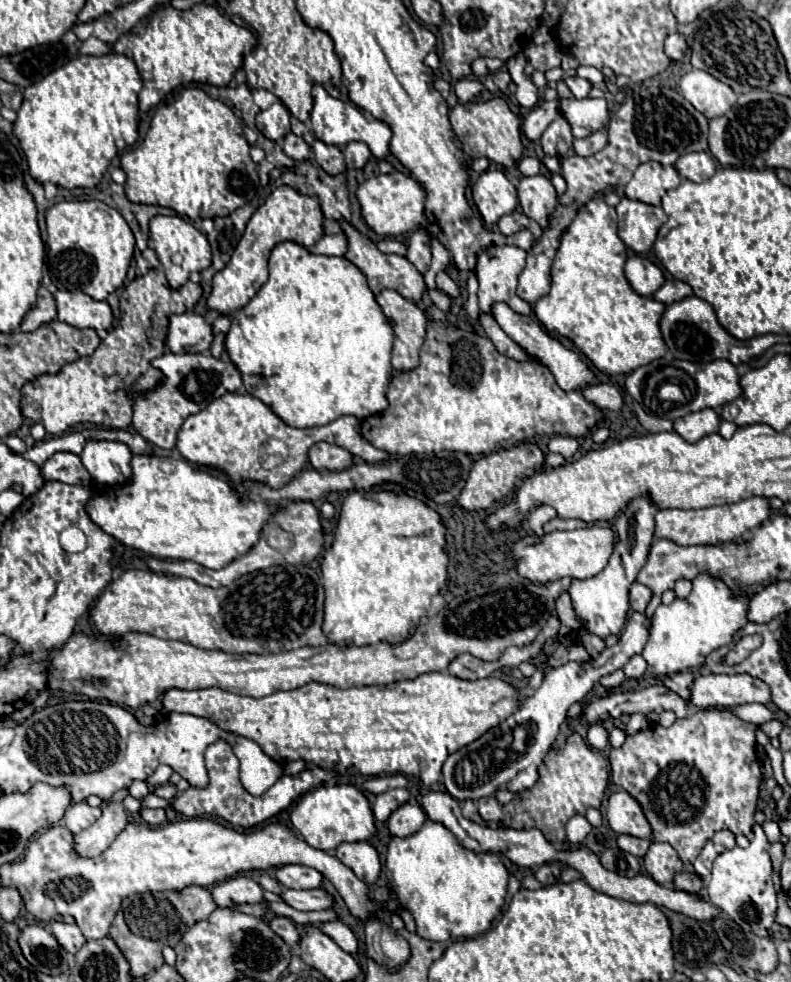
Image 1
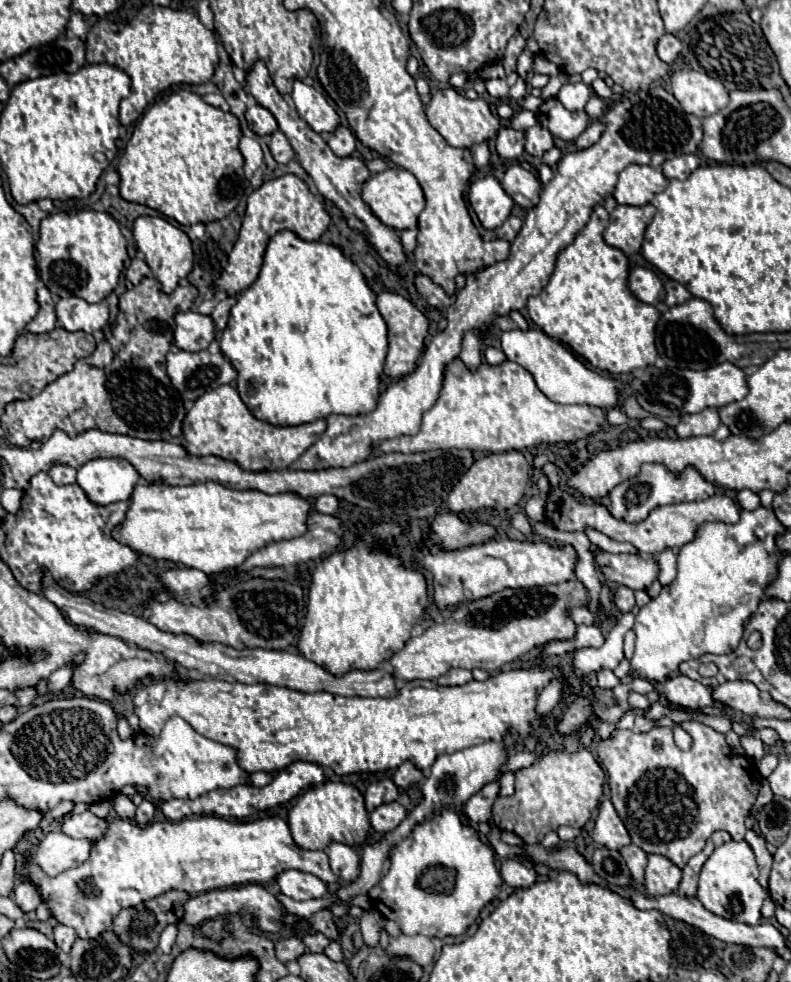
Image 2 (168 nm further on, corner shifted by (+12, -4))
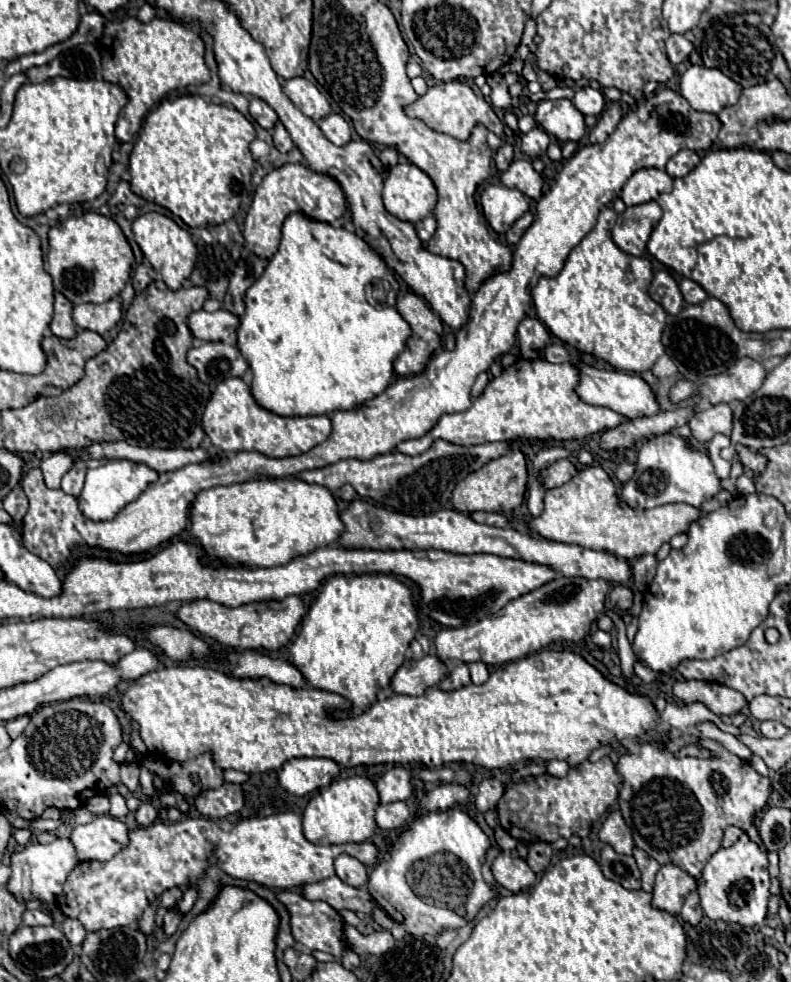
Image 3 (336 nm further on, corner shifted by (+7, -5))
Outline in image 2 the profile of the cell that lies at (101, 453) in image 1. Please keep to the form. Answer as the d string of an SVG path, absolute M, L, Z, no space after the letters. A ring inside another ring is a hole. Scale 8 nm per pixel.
M94 458L78 468L78 484L96 504L128 500L140 474L124 458Z

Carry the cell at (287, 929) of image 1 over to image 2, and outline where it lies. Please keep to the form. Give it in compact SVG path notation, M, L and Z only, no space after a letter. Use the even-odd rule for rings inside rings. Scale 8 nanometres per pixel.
M288 936L288 938L278 938L276 940L276 956L278 956L280 962L296 960L300 954L304 954L304 950L306 950L306 946L296 936Z

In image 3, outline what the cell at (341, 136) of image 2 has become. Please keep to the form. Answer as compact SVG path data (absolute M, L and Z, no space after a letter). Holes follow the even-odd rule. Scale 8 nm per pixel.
M329 113L321 121L317 121L317 125L323 131L323 135L335 145L345 145L345 143L351 141L351 127L349 127L349 123L337 113Z

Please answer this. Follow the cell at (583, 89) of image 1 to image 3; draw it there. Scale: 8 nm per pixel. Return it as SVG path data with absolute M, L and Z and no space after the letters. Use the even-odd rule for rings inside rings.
M583 87L581 91L575 93L573 105L583 115L595 115L595 117L599 117L601 111L603 111L603 107L605 107L605 97L603 97L601 91L597 91L593 87Z

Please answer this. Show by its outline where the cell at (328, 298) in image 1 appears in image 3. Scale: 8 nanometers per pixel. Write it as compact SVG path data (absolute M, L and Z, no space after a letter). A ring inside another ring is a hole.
M291 213L283 223L283 237L281 237L281 245L279 245L277 253L269 259L269 265L267 265L265 273L261 275L261 279L255 281L245 293L245 317L241 319L241 325L237 329L237 347L243 353L243 357L249 361L249 367L253 373L251 393L253 393L255 401L261 407L265 407L277 415L303 417L303 415L329 415L337 409L353 409L361 403L365 403L367 399L373 399L379 393L383 393L395 375L393 363L399 357L399 353L405 349L407 339L411 337L409 323L399 315L399 311L395 307L397 293L399 293L397 279L391 273L391 269L387 267L385 259L367 241L363 241L357 233L347 231L343 227L333 227L331 223L315 221L315 219L307 217L305 213Z

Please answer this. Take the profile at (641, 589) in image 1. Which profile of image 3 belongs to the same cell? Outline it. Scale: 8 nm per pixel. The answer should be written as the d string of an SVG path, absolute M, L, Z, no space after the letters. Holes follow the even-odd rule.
M615 585L615 587L611 589L611 593L609 593L609 601L611 601L611 605L613 605L615 609L627 611L627 609L631 609L631 605L633 605L633 593L631 593L631 589L625 587L625 585Z

